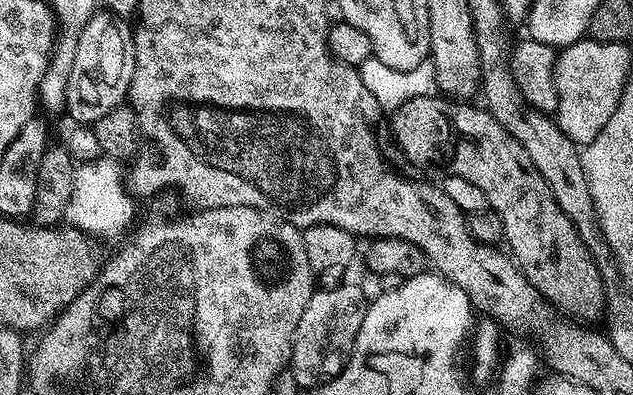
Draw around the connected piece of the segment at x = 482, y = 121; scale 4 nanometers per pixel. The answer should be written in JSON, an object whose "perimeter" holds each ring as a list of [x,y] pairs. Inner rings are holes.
{"perimeter":[[[429,94],[428,96],[416,96],[412,100],[408,100],[404,104],[400,104],[397,110],[389,115],[390,130],[394,133],[394,142],[402,149],[402,154],[414,166],[439,166],[440,169],[446,170],[447,175],[455,174],[464,180],[468,180],[472,184],[476,184],[476,188],[480,188],[480,192],[484,192],[486,197],[487,207],[491,211],[498,214],[500,220],[503,222],[503,232],[505,234],[504,242],[508,247],[509,253],[512,255],[515,262],[518,264],[518,269],[528,281],[532,283],[535,291],[539,295],[544,294],[548,299],[559,302],[566,310],[572,310],[579,314],[582,318],[597,319],[602,313],[602,278],[598,274],[593,259],[587,253],[585,246],[582,243],[582,238],[578,235],[578,230],[575,229],[569,217],[560,208],[560,204],[556,204],[556,200],[552,196],[552,192],[548,188],[548,184],[544,180],[544,176],[540,176],[540,172],[536,168],[536,164],[532,164],[532,156],[528,156],[528,152],[524,152],[524,144],[520,144],[520,140],[516,140],[509,132],[497,122],[490,114],[490,111],[483,108],[481,105],[470,106],[474,104],[465,104],[463,101],[451,100],[446,96],[435,96]]]}

